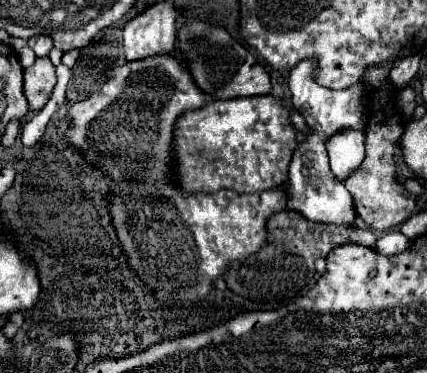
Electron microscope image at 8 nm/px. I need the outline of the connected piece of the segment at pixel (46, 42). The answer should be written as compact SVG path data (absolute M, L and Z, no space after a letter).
M39 34L29 38L29 48L35 52L35 56L47 56L53 48L53 40L47 34Z

